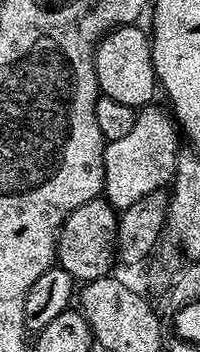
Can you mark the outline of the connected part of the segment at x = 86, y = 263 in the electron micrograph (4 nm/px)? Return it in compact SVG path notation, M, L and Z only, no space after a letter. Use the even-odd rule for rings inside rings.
M98 196L87 200L87 204L79 204L75 212L71 212L65 218L65 223L57 231L57 256L56 265L64 268L68 274L78 283L93 282L96 278L104 278L115 263L115 251L117 249L117 219L118 211L104 197Z

